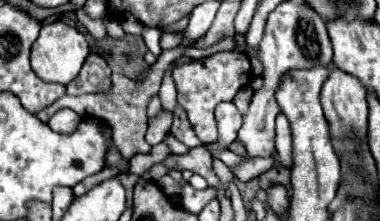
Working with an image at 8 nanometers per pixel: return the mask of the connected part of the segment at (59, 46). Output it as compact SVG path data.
M57 20L49 22L41 28L39 38L33 42L31 48L31 68L33 72L45 80L45 82L59 82L59 84L69 84L81 70L85 58L89 56L89 44L87 38L75 30L73 26Z

